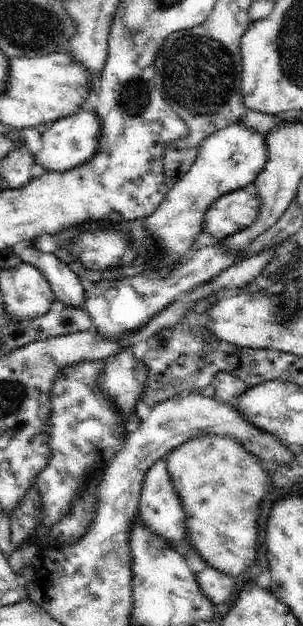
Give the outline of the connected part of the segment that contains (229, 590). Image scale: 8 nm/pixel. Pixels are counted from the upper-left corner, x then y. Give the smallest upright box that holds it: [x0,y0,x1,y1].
[196,565,238,604]

